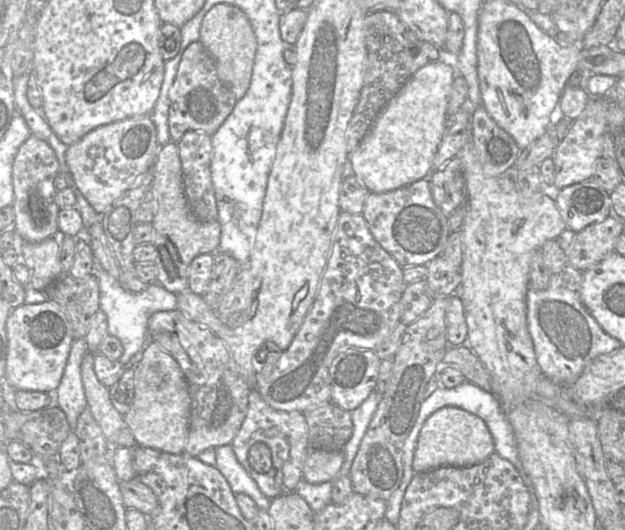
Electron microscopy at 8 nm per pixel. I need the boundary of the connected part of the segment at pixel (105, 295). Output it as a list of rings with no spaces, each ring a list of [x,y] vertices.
[[[95,257],[91,275],[94,275],[99,283],[99,309],[107,316],[108,335],[115,336],[121,341],[124,351],[118,361],[122,365],[125,365],[146,345],[148,320],[150,316],[159,311],[178,310],[177,294],[169,292],[158,282],[150,283],[149,287],[140,293],[126,291],[117,279],[113,278],[105,271]]]

